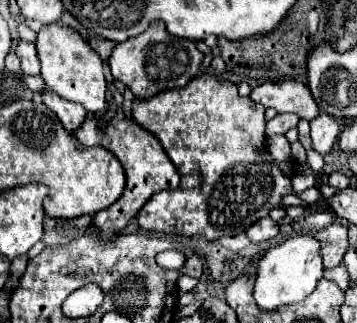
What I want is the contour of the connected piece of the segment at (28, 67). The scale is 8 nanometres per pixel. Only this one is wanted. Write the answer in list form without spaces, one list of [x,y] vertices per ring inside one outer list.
[[[20,40],[16,46],[16,54],[20,56],[20,62],[22,62],[22,66],[20,66],[22,74],[26,74],[26,76],[38,76],[40,74],[40,60],[38,60],[34,44]]]

